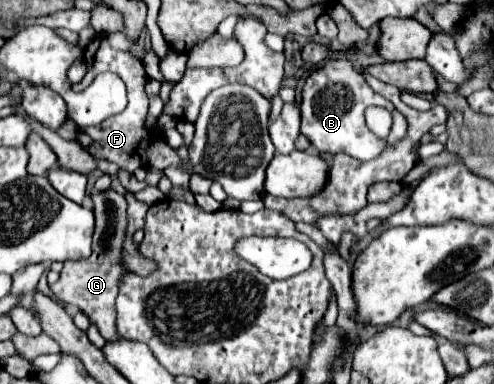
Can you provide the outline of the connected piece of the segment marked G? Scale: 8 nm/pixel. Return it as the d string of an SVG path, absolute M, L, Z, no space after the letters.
M106 190L106 192L92 192L92 200L94 200L94 216L96 216L96 230L94 230L94 242L92 242L92 254L90 258L84 260L66 260L64 268L60 272L60 280L56 284L52 284L52 292L58 296L58 300L80 308L100 330L100 334L106 340L114 340L118 338L118 332L114 328L116 324L116 308L114 308L114 300L118 296L118 280L122 278L122 272L126 272L126 268L122 268L120 264L120 250L122 250L122 242L124 242L124 230L126 230L126 200L122 194L114 192L114 190Z

